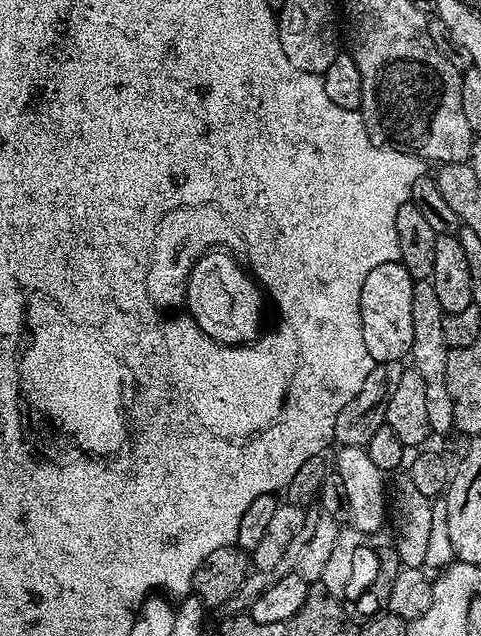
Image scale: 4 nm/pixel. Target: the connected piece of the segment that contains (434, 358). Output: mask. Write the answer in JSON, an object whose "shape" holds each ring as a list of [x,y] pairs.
{"shape":[[[432,279],[414,283],[411,294],[411,326],[415,326],[411,368],[423,378],[423,386],[427,386],[427,422],[434,433],[450,431],[453,428],[453,407],[451,394],[447,394],[445,375],[451,350],[443,338],[443,313],[439,306],[439,298],[435,295]]]}

